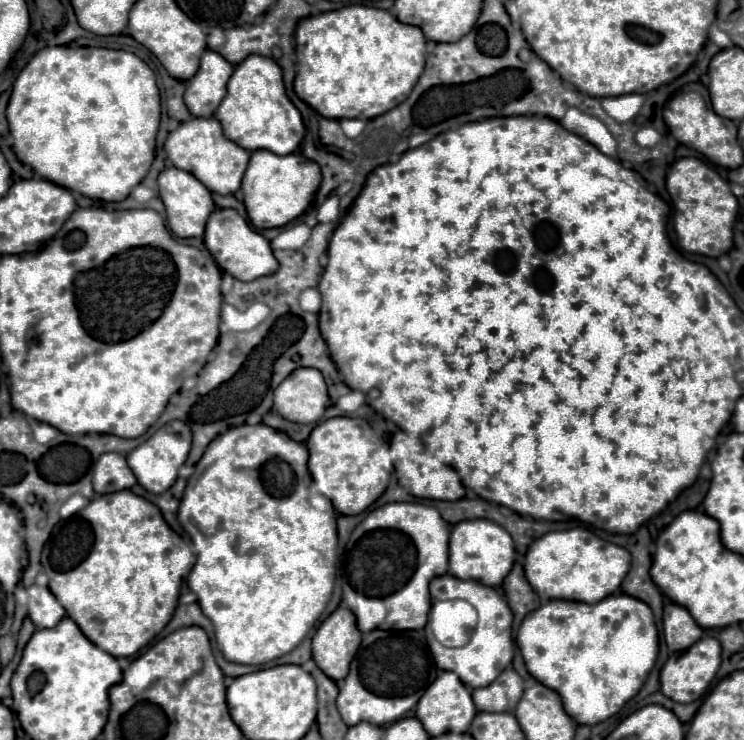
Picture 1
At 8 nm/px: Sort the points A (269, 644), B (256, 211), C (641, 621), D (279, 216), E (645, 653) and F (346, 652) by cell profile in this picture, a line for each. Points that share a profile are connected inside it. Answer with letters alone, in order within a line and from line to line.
A
B D
C E
F

